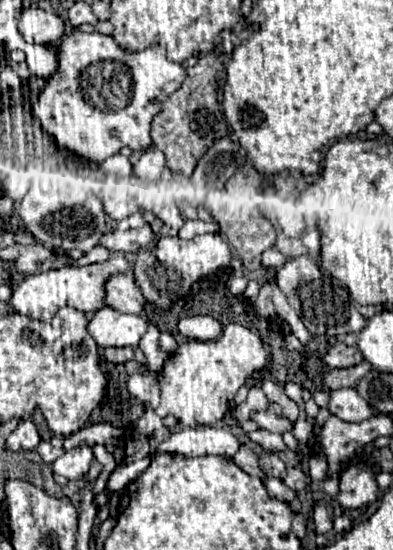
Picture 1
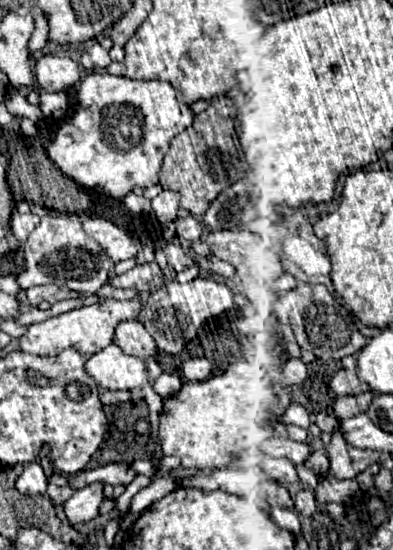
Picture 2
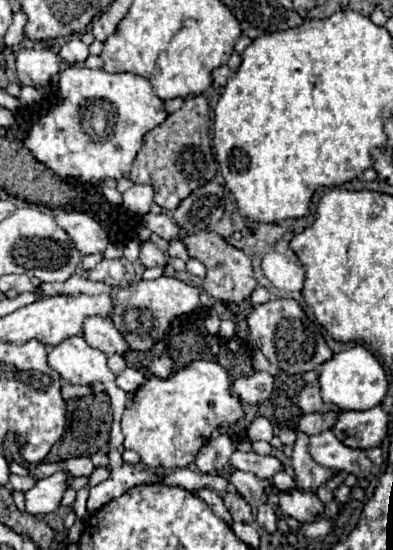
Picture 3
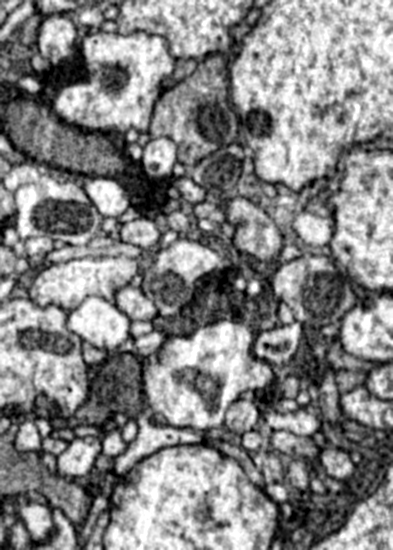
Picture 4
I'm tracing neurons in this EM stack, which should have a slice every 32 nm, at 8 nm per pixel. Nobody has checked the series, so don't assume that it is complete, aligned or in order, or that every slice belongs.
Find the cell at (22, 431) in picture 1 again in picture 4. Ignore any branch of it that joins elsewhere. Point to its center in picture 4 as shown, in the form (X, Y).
(28, 440)

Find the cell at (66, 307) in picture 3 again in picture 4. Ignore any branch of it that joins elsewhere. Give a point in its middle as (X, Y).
(68, 285)

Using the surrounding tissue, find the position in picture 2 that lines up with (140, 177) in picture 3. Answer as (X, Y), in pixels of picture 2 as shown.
(167, 181)

